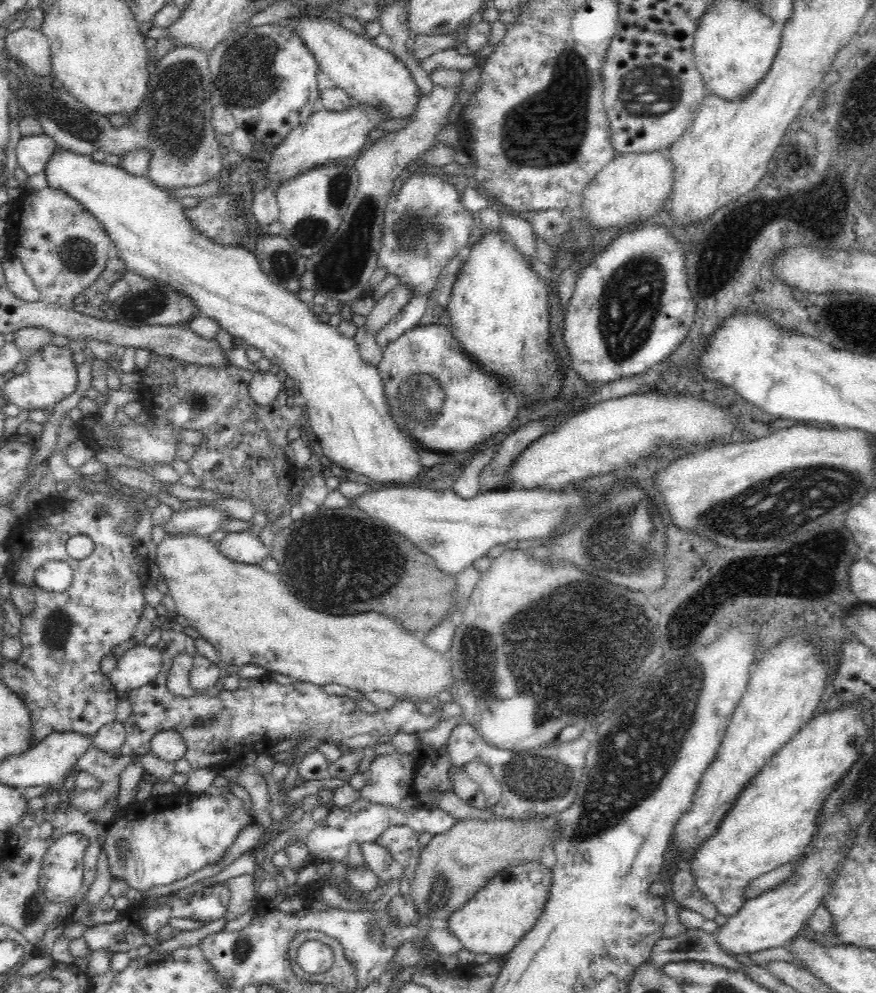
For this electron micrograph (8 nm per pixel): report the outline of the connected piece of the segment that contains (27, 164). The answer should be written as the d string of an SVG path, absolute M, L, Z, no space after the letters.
M46 133L40 136L20 137L15 152L18 167L24 174L34 176L45 171L51 152L58 146Z

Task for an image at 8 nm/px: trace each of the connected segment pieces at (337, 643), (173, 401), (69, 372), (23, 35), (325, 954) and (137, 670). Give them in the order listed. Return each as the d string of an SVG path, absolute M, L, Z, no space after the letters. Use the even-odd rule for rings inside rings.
M166 533L162 541L156 543L155 562L170 589L169 594L175 602L177 614L182 614L190 622L189 626L200 632L229 665L256 663L268 672L285 674L294 681L323 687L327 684L340 684L363 694L385 692L398 698L414 700L425 709L430 703L429 698L448 692L448 688L454 684L452 662L444 654L430 650L398 620L378 612L330 616L310 610L292 596L280 578L280 573L270 573L260 565L244 564L226 557L210 537Z
M149 350L150 360L143 372L139 372L141 379L137 386L140 402L151 417L174 424L177 429L188 429L204 433L206 439L202 446L195 452L194 458L188 463L190 471L202 480L203 488L214 490L220 495L232 499L249 501L256 512L266 511L269 522L272 518L283 514L290 514L290 505L287 500L288 489L294 483L294 466L287 460L285 448L289 446L287 438L296 422L302 419L302 408L288 406L287 389L282 387L280 393L272 404L261 406L256 404L250 395L250 380L252 373L246 368L238 368L232 363L226 366L211 366L196 363L186 363L164 357L154 350Z
M54 343L48 344L26 361L30 361L30 367L25 374L7 376L5 380L2 394L8 403L23 410L41 409L51 412L54 404L75 392L78 376L70 349L59 347Z
M23 23L13 25L3 37L6 50L31 68L41 79L51 70L50 45L38 28L28 28Z
M306 939L297 950L295 961L307 974L322 974L330 972L335 958L332 949L323 942Z
M136 645L117 660L108 674L111 686L121 695L152 682L162 672L162 651L158 646Z

